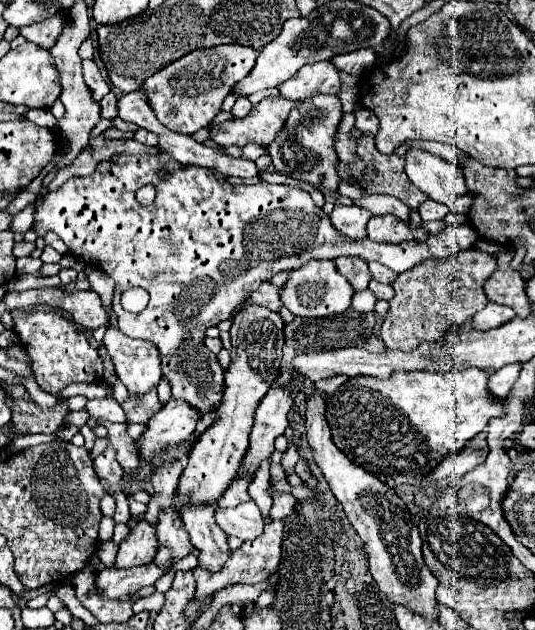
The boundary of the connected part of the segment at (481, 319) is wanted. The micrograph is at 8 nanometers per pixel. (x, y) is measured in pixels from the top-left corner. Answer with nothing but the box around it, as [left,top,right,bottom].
[473,303,515,331]

